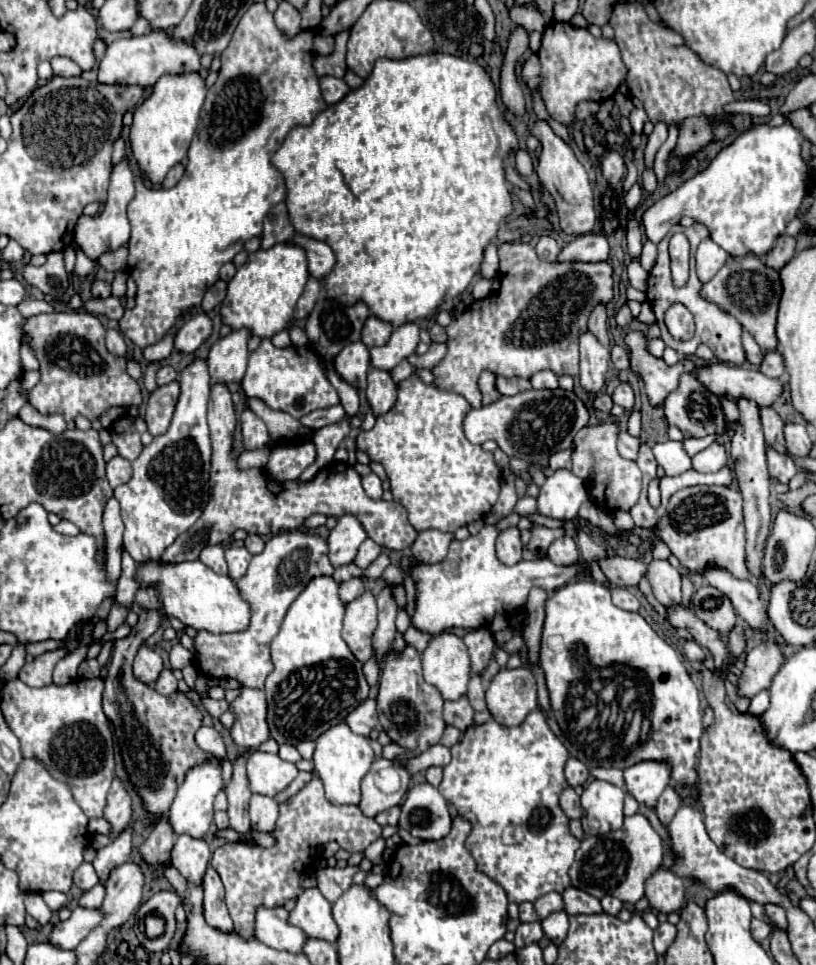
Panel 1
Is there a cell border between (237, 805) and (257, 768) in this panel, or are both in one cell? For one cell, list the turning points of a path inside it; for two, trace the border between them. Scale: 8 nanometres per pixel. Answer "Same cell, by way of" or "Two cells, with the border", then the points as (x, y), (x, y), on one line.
Two cells, with the border (246, 756), (246, 771), (248, 776), (248, 783), (250, 791), (253, 794)

